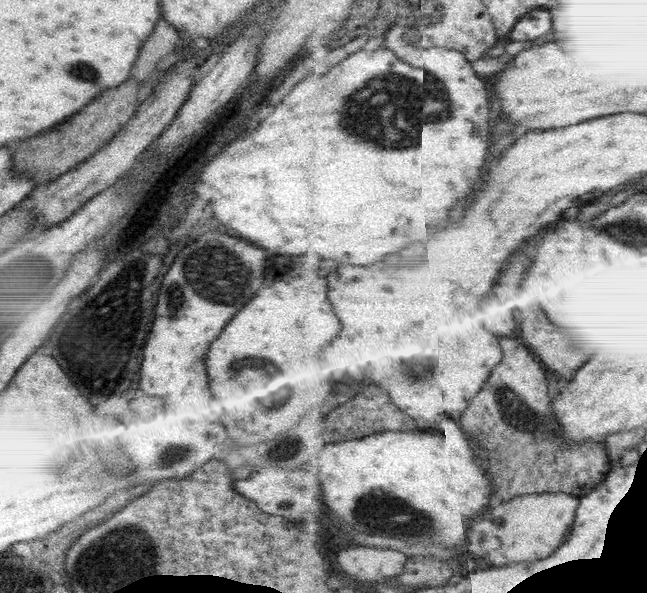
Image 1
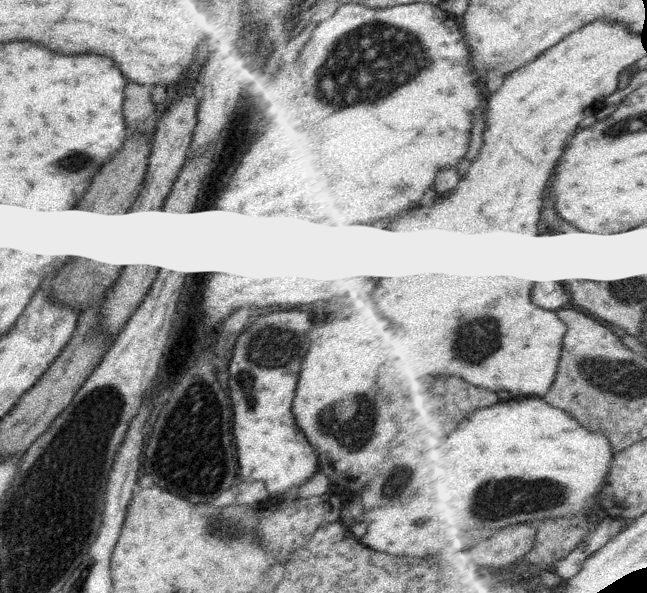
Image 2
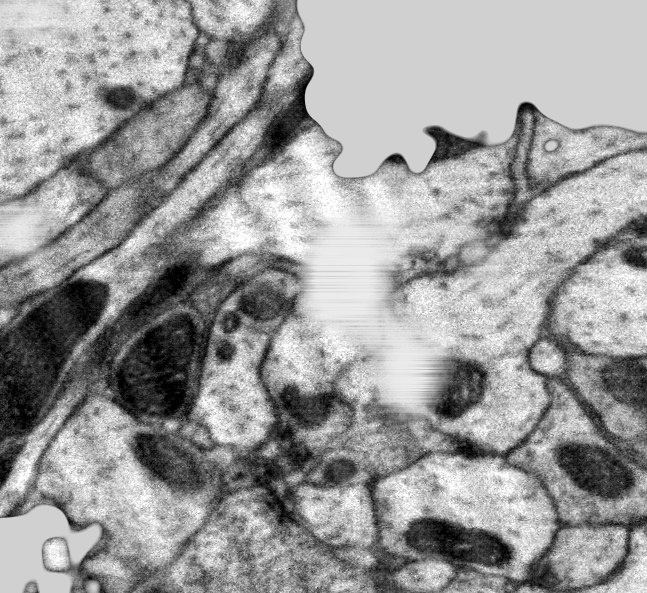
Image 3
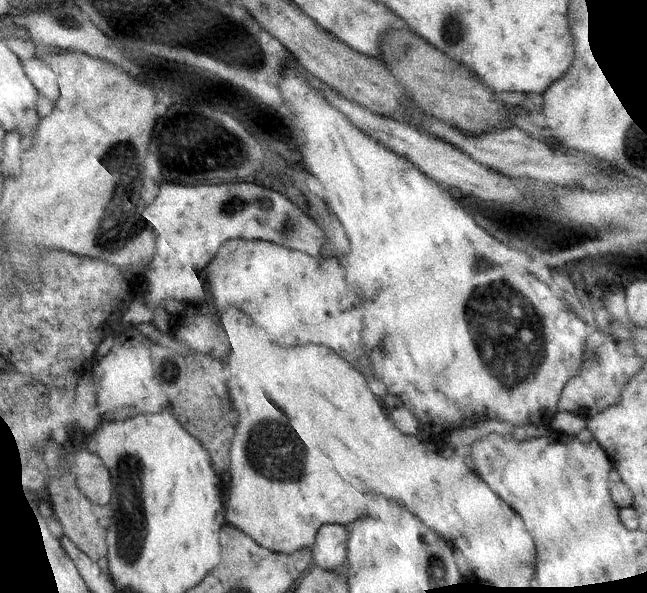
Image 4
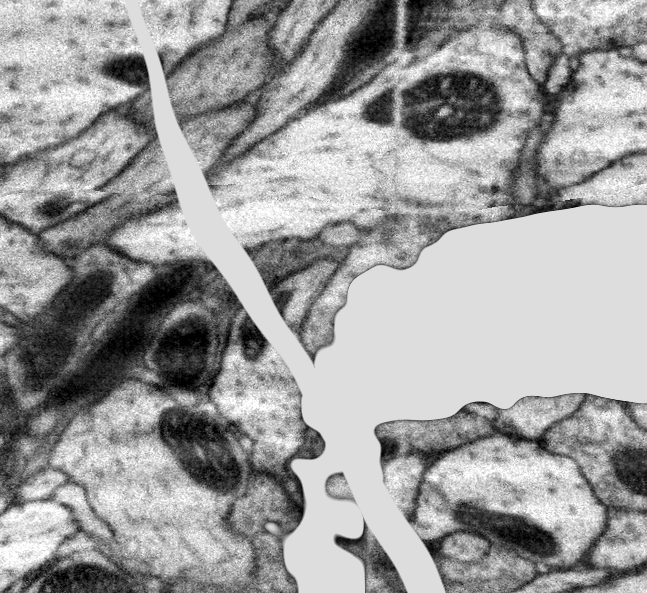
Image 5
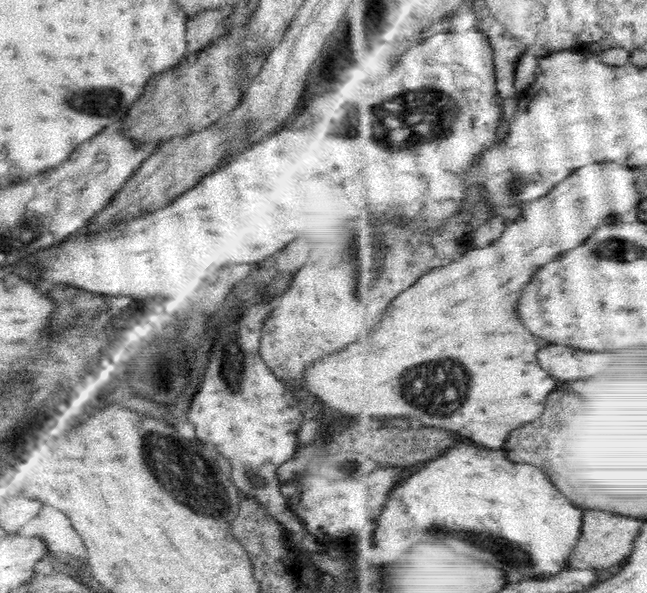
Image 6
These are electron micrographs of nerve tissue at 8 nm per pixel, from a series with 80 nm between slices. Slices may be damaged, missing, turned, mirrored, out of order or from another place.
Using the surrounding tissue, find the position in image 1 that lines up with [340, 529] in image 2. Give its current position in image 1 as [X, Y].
[222, 468]

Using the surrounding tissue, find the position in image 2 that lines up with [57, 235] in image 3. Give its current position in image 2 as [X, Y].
[55, 353]

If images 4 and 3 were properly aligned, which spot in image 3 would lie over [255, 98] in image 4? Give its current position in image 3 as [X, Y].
[127, 305]

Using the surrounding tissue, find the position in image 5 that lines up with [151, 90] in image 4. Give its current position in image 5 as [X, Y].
[120, 374]

